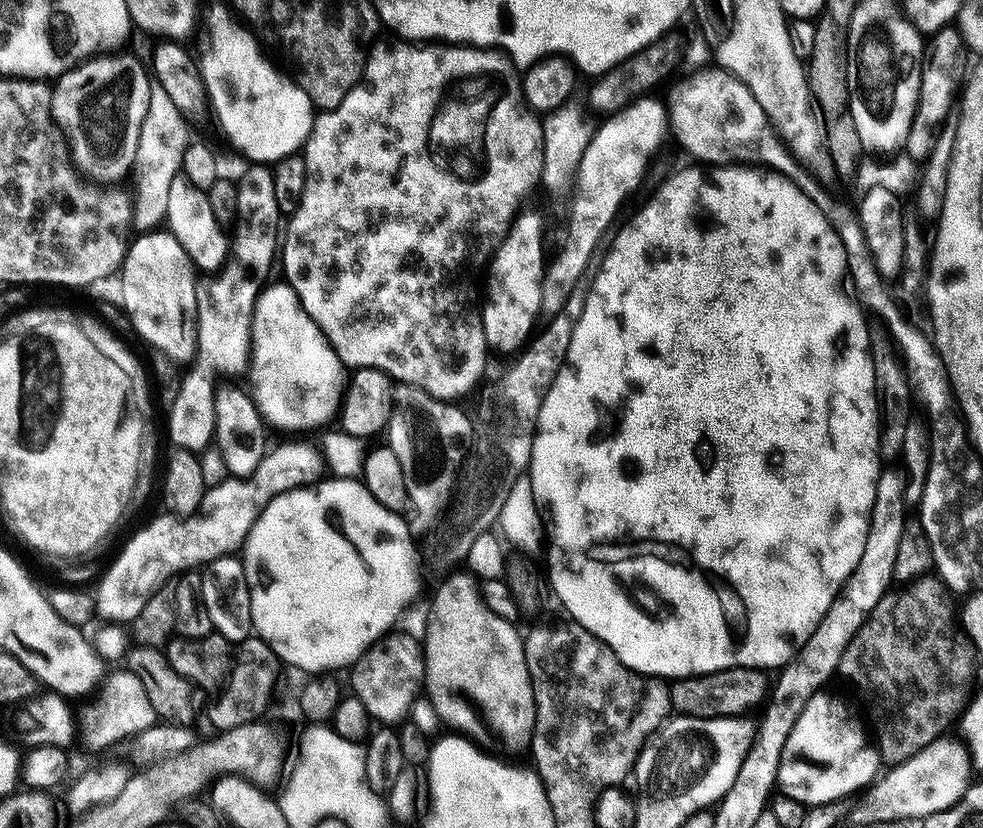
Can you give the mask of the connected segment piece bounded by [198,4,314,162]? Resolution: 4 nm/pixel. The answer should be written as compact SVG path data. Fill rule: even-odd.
M216 4L208 12L208 53L205 54L204 61L200 60L198 64L199 75L207 88L210 108L216 111L221 130L228 135L229 142L242 155L249 156L249 161L252 162L275 162L284 156L299 153L312 132L314 109L310 98L306 98L291 75L285 74L275 63L272 65L264 57L265 49L261 41L225 8Z

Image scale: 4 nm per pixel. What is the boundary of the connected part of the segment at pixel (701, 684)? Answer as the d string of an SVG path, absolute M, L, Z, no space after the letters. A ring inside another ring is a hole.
M723 668L717 672L704 672L700 676L682 676L671 681L668 693L672 712L692 716L693 721L715 720L723 722L727 716L740 716L751 708L759 709L770 692L770 680L759 668Z

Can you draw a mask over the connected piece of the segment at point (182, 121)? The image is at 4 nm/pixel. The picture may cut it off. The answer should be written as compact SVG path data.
M155 78L150 79L150 106L146 106L146 118L142 118L142 134L138 134L138 150L134 165L136 176L136 200L131 201L131 227L143 234L156 229L165 223L168 211L166 198L170 198L170 182L181 175L184 166L184 152L190 143L188 136L189 121L174 106L173 99L162 88Z

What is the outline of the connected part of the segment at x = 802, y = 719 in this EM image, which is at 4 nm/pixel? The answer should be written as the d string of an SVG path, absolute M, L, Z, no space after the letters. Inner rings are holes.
M817 694L806 702L802 712L798 714L798 720L794 722L794 730L790 730L790 738L786 738L786 746L780 759L778 784L783 795L794 798L802 805L831 804L834 800L848 798L851 792L856 794L867 789L877 779L876 767L881 767L881 764L880 753L875 747L864 748L864 740L860 737L860 724L848 713L847 706L836 700L827 700L824 694Z

